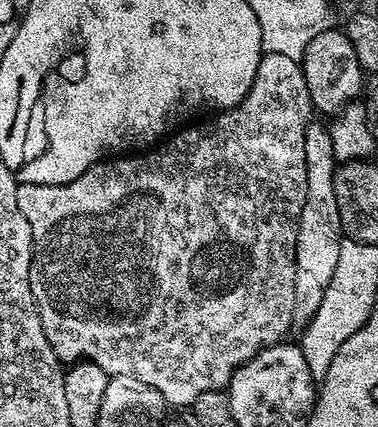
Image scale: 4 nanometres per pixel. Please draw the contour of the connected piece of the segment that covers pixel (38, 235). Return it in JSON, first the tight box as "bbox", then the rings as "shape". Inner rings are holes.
{"bbox":[16,52,312,406],"shape":[[[266,52],[258,64],[256,78],[248,94],[236,107],[219,111],[215,115],[218,117],[207,124],[198,124],[195,128],[186,126],[175,131],[163,148],[99,159],[97,164],[84,170],[80,178],[67,184],[19,184],[16,202],[20,206],[20,214],[28,218],[34,243],[34,256],[30,260],[32,298],[38,307],[44,334],[59,360],[90,360],[111,378],[121,378],[156,390],[166,399],[167,405],[193,406],[200,394],[208,390],[223,391],[234,371],[241,364],[248,363],[257,352],[283,343],[293,322],[297,226],[308,191],[304,140],[309,112],[312,112],[312,97],[308,94],[303,65],[287,55]]]}

